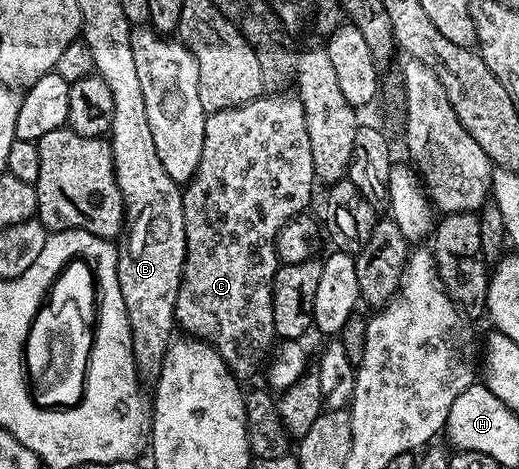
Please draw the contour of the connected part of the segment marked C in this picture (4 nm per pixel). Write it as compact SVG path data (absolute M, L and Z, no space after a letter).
M283 90L278 94L264 94L250 100L247 104L239 104L235 108L226 108L220 112L208 115L205 122L205 146L201 146L201 162L195 171L195 177L186 185L183 193L183 213L185 214L185 238L187 239L187 253L181 286L177 290L177 306L175 307L175 322L180 329L183 328L188 337L198 338L212 344L221 354L236 380L246 382L250 376L264 371L265 365L273 351L277 337L273 326L273 282L275 271L281 267L281 261L275 249L275 239L285 222L292 220L308 207L311 200L311 191L317 185L317 177L313 170L313 146L309 144L309 130L305 120L305 110L298 95Z

